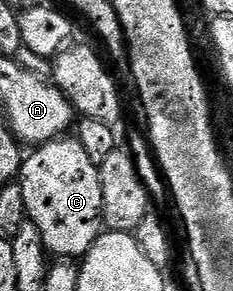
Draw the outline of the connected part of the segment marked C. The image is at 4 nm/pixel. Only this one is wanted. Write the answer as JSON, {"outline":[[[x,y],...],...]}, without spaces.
{"outline":[[[71,135],[46,141],[30,152],[24,156],[23,170],[17,178],[25,195],[29,220],[41,231],[48,254],[59,259],[86,257],[105,229],[99,166],[93,163],[83,144]]]}

